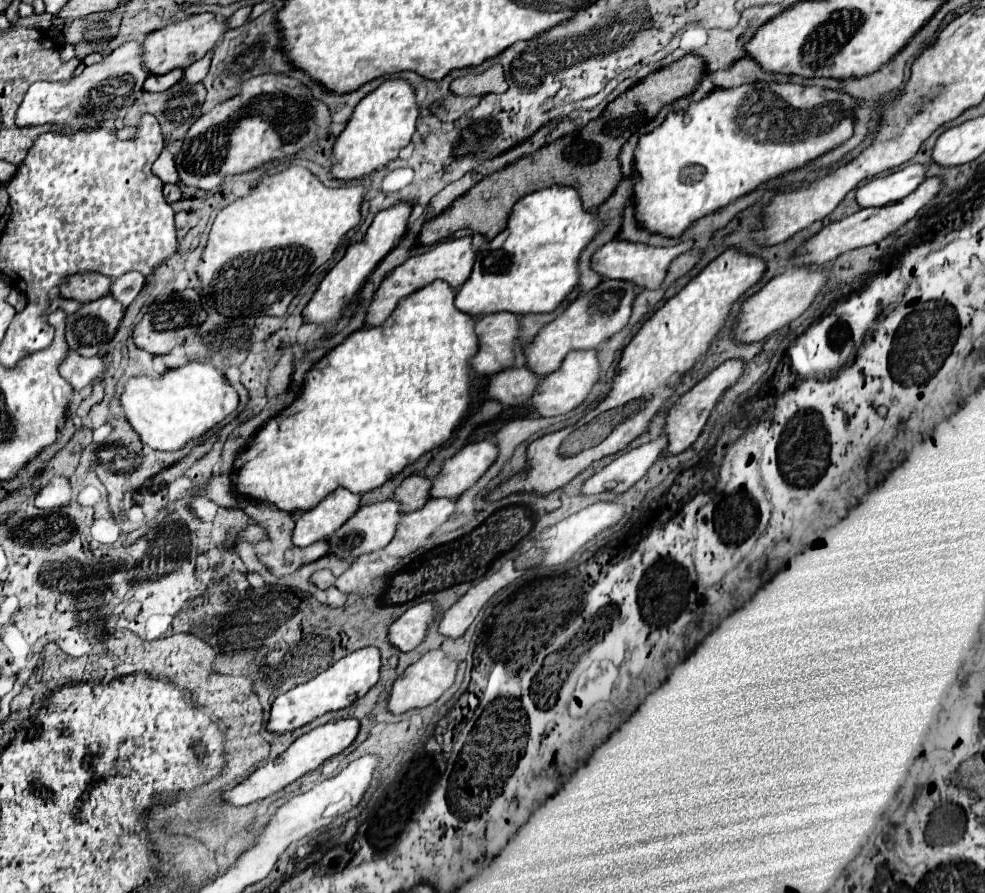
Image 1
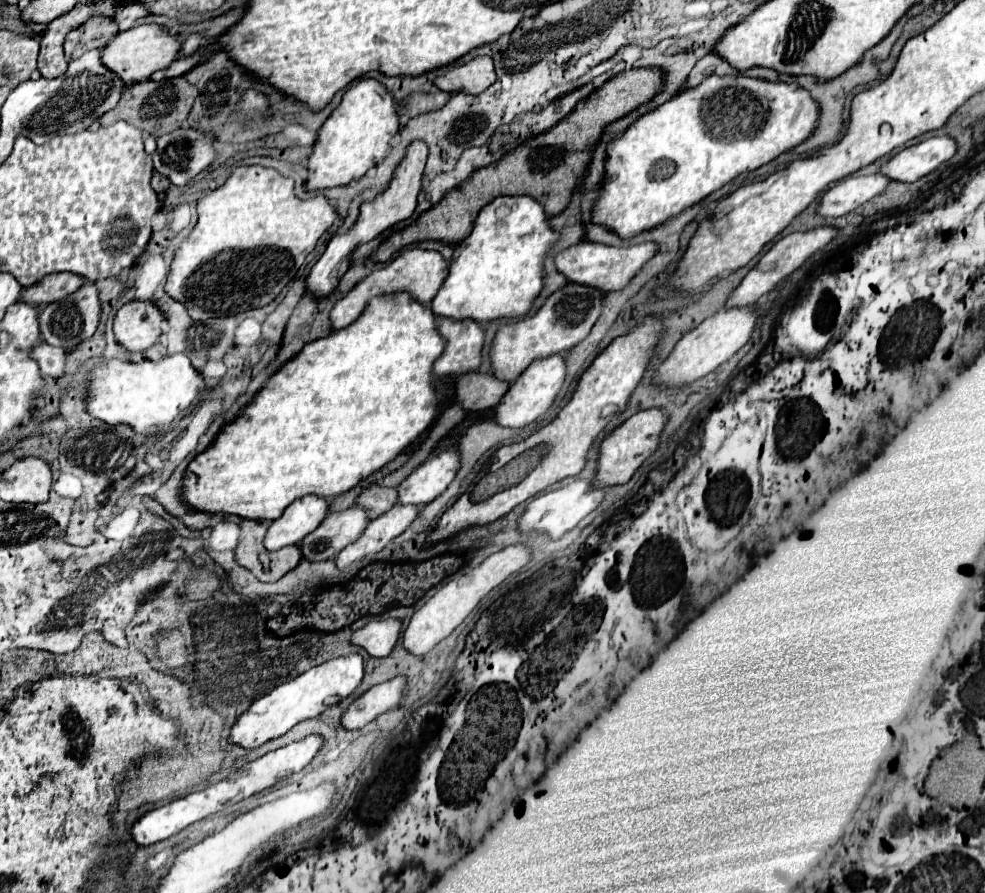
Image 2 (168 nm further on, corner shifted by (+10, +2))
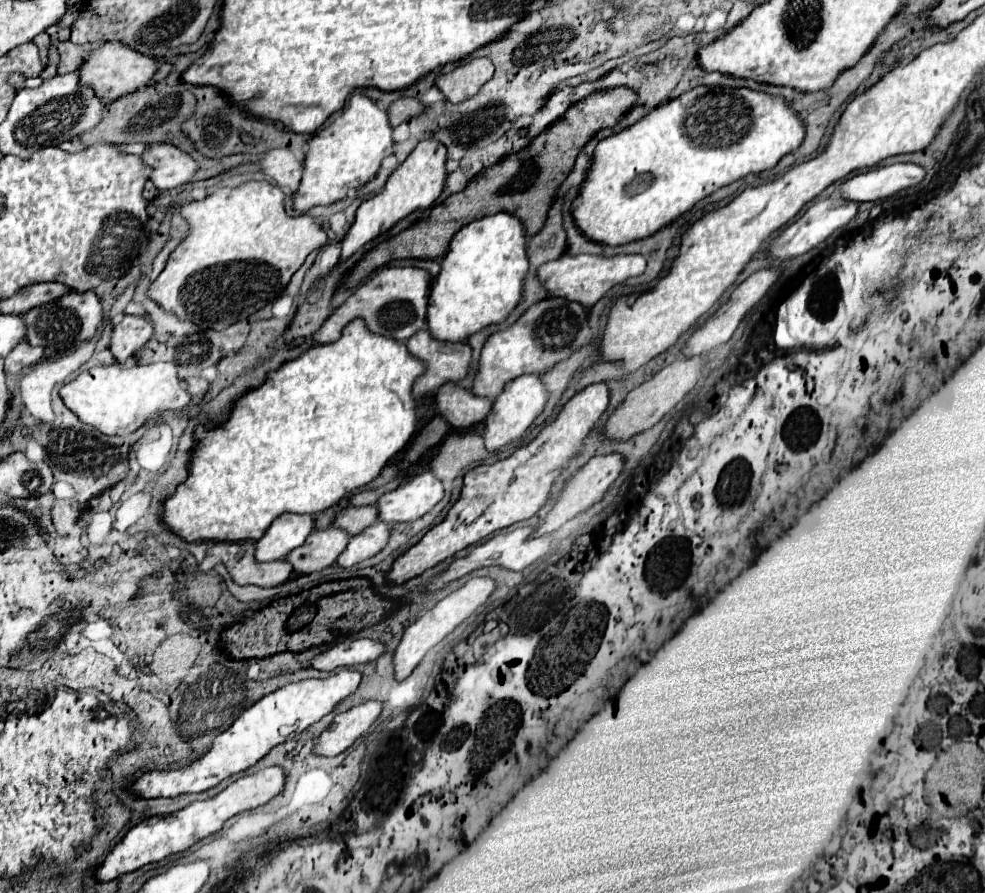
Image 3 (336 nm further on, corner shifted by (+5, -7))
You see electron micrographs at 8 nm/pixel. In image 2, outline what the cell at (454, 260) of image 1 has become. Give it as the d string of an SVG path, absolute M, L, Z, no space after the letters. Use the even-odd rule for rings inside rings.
M413 248L407 252L401 252L399 256L395 256L385 268L371 272L367 278L363 278L345 298L341 298L331 314L329 314L329 322L331 328L339 330L349 326L351 322L355 322L361 314L361 310L365 308L367 300L373 296L385 296L385 294L397 294L397 292L407 292L411 300L419 300L421 304L429 304L433 300L433 296L437 294L437 290L441 288L441 282L447 278L449 272L449 264L447 260L441 258L439 252L435 250L421 250L421 248Z

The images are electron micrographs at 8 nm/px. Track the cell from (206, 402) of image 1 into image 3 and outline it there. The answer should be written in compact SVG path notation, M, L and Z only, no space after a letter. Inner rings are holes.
M150 363L150 365L134 365L134 367L124 367L124 365L104 365L104 367L92 367L82 371L76 379L66 383L60 389L60 397L64 399L66 407L82 419L82 423L88 423L96 427L98 431L106 435L120 435L126 437L146 425L150 419L160 419L164 413L180 413L192 403L192 395L184 389L184 381L178 377L178 365L176 363Z

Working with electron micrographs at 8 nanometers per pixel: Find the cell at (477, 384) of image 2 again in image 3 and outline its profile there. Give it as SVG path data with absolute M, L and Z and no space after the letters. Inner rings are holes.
M446 383L438 395L438 411L446 417L452 427L470 427L484 421L492 409L492 399L474 395L456 383Z

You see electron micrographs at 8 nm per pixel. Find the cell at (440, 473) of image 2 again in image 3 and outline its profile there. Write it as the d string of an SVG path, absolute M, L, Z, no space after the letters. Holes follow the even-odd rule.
M430 471L416 475L414 479L402 483L398 489L386 493L376 503L380 519L388 523L416 521L428 511L432 511L444 499L444 485Z

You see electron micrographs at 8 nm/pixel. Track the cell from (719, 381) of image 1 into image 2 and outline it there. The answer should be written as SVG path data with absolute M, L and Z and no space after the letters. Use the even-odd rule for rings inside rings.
M651 408L651 410L633 414L621 426L617 426L611 434L607 434L599 446L599 460L597 460L597 470L593 480L597 480L599 486L617 486L617 484L629 482L629 478L643 464L643 460L657 450L659 434L665 422L667 422L665 414L659 408Z

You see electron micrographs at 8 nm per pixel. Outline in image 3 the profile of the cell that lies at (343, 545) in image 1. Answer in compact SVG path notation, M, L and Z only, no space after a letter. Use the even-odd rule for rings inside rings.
M328 527L324 531L312 531L310 539L298 549L294 549L286 561L292 563L294 573L308 575L314 571L322 571L336 563L340 553L350 543L350 535L344 529Z

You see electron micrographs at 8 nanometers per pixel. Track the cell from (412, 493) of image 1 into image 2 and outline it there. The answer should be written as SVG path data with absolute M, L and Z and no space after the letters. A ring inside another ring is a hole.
M373 484L359 494L355 504L361 506L361 510L369 510L369 520L375 520L385 510L389 510L395 502L397 502L397 490L395 488L383 488L379 484Z

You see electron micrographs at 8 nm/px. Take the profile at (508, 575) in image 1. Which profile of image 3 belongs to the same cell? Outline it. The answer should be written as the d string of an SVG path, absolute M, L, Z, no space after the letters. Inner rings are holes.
M474 577L470 581L466 581L460 589L452 591L450 595L446 595L444 599L440 599L430 611L426 611L418 621L414 621L402 635L400 645L394 651L394 671L396 671L396 679L406 679L414 667L422 661L422 657L434 647L438 645L444 637L448 637L462 621L466 621L480 605L486 603L486 599L496 591L496 581L492 577Z

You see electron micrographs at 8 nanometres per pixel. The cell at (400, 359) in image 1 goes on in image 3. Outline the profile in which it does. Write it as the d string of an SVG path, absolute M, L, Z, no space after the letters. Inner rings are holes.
M354 319L350 325L344 327L342 337L336 343L316 345L310 351L302 353L300 357L286 361L278 371L268 375L262 387L248 391L242 399L238 399L234 403L230 419L224 425L216 429L206 429L206 431L204 431L204 425L196 427L198 445L194 447L194 453L192 453L188 479L178 485L172 497L166 499L166 507L164 507L166 523L170 523L170 527L174 527L174 531L182 535L182 539L254 539L258 541L264 537L272 521L280 517L282 513L310 513L312 515L312 513L326 511L332 505L338 505L338 501L344 495L356 489L362 489L370 481L374 481L378 473L386 467L386 463L414 439L418 419L416 419L416 399L412 397L412 385L424 371L426 371L426 363L422 359L414 359L414 355L406 349L406 341L388 339L384 335L372 333L364 319Z

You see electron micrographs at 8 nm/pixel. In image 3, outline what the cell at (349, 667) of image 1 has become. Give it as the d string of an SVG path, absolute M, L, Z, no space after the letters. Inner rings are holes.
M342 669L326 679L304 679L296 683L288 683L286 687L276 689L274 693L262 697L254 707L246 709L228 731L220 733L202 759L192 763L184 769L174 771L152 771L142 775L138 781L128 783L128 789L132 789L140 797L174 797L180 793L200 793L214 785L218 785L222 779L246 771L256 761L260 761L272 747L284 743L286 739L292 739L294 735L308 729L312 723L320 721L324 715L328 715L342 699L352 695L362 681L362 675L352 669Z

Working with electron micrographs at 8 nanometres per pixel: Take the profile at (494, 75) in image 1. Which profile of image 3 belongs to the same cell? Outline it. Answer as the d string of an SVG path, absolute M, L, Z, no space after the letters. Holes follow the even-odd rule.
M480 57L472 59L466 65L456 67L452 73L440 75L436 79L436 87L444 93L444 97L452 103L462 103L474 97L494 75L494 65L490 59Z

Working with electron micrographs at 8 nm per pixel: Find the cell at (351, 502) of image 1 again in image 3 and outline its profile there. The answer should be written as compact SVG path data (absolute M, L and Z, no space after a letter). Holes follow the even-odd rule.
M286 513L274 519L266 535L256 543L258 561L276 561L284 559L292 549L300 547L306 537L314 531L312 515Z

